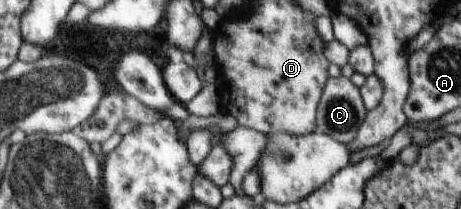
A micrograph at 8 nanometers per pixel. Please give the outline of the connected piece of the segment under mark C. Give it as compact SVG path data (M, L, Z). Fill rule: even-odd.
M329 77L316 112L316 132L347 145L354 141L366 113L360 89L350 79Z

